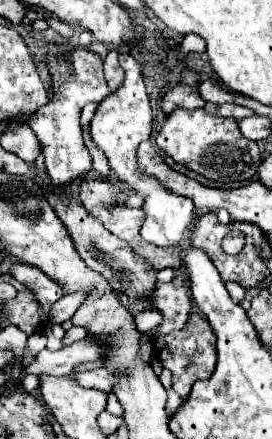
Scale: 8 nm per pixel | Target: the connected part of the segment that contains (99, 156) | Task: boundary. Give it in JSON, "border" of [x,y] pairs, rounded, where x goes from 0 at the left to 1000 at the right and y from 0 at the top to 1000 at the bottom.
{"border":[[[309,287],[309,292],[301,292],[301,305],[309,305],[316,337],[324,337],[324,342],[331,342],[331,351],[338,351],[346,387],[353,387],[360,396],[375,396],[382,405],[404,405],[404,401],[412,401],[412,387],[404,387],[404,378],[397,378],[397,364],[390,364],[382,346],[375,346],[375,342],[346,328],[346,319],[331,314],[331,292],[324,292],[324,287]]]}

